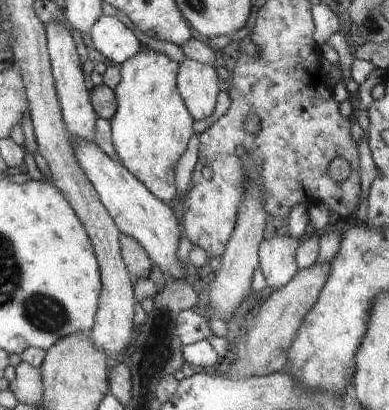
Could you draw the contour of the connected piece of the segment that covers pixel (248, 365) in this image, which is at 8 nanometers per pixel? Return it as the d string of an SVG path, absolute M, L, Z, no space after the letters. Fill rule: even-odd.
M331 262L314 263L310 268L298 269L292 280L282 288L272 291L270 296L261 306L259 315L256 318L256 325L246 334L242 342L242 360L236 360L236 364L228 370L222 370L231 377L242 378L244 372L250 374L272 374L280 372L288 360L286 352L292 346L298 329L301 327L305 316L316 304L322 287L328 280L331 271Z

